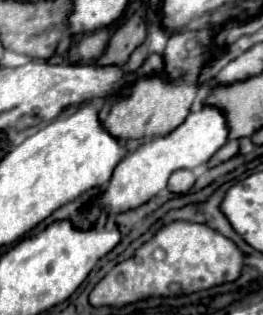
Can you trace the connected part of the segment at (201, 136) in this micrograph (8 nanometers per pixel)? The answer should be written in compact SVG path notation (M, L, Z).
M204 106L200 110L194 110L168 136L156 136L156 138L144 142L138 150L134 150L124 160L120 160L112 172L110 182L100 190L100 194L96 198L86 202L84 208L98 202L102 208L108 206L112 216L134 210L134 208L146 204L150 198L154 198L160 190L164 190L172 172L206 164L226 142L228 142L226 118L218 112L218 108Z

